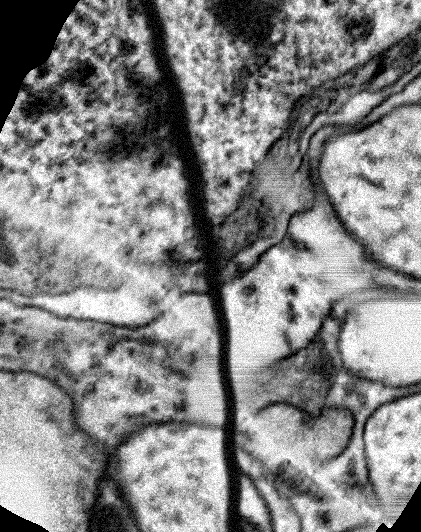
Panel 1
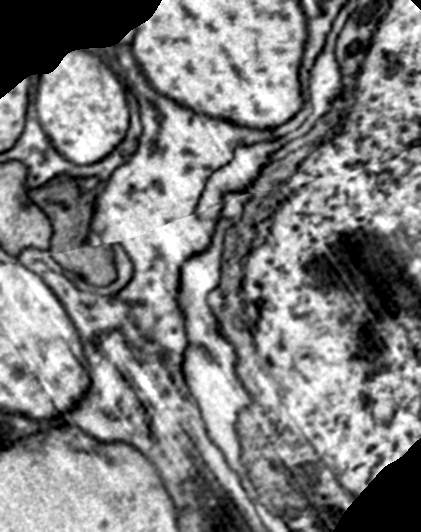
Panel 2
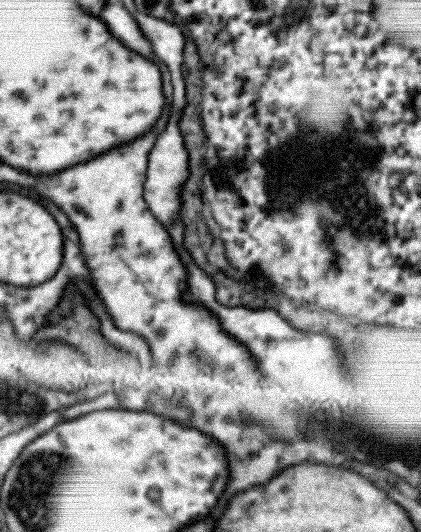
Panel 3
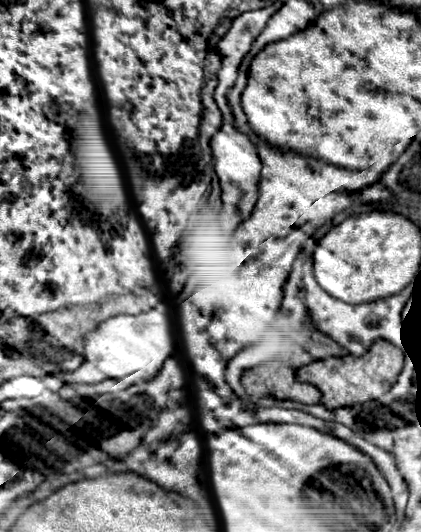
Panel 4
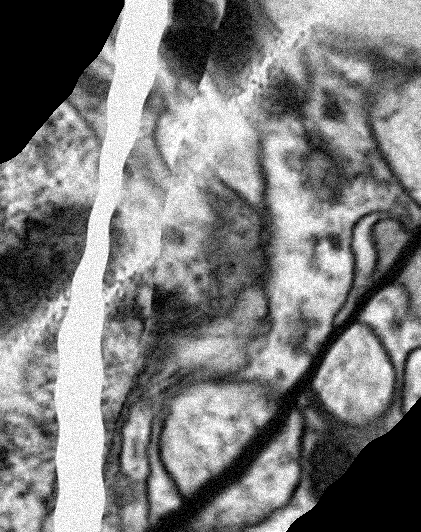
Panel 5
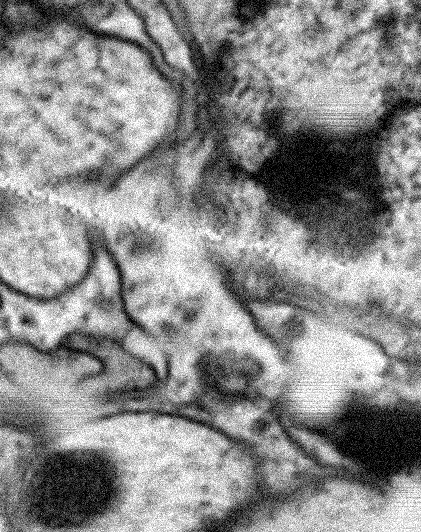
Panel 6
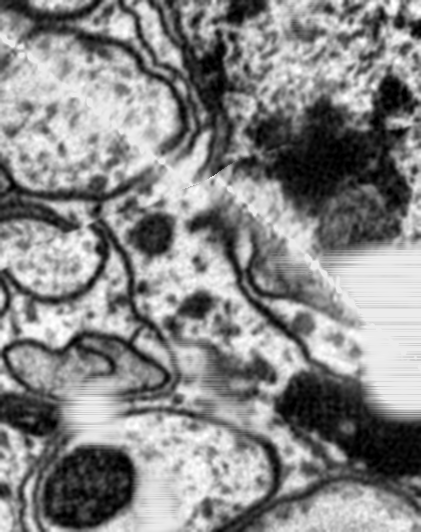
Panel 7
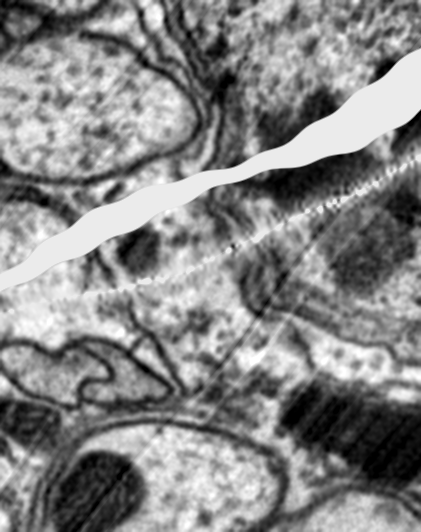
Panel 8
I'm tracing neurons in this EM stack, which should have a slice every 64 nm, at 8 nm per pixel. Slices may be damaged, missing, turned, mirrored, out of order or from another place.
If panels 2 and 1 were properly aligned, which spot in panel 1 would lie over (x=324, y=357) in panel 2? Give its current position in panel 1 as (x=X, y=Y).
(x=119, y=193)

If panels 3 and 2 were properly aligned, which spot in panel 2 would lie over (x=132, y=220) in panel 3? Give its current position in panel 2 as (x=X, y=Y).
(x=179, y=188)

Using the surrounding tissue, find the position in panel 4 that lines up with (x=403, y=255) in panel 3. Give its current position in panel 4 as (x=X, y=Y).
(x=47, y=241)

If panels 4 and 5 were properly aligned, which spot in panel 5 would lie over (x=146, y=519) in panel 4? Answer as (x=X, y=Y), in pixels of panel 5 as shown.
(x=374, y=28)

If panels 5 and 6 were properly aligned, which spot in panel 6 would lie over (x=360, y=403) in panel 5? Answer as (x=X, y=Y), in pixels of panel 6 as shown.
(x=5, y=231)

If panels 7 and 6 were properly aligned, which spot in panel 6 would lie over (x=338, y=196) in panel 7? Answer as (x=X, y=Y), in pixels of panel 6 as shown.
(x=323, y=202)

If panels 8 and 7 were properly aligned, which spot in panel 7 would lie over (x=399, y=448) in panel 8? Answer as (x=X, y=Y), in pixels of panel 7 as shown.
(x=401, y=442)

